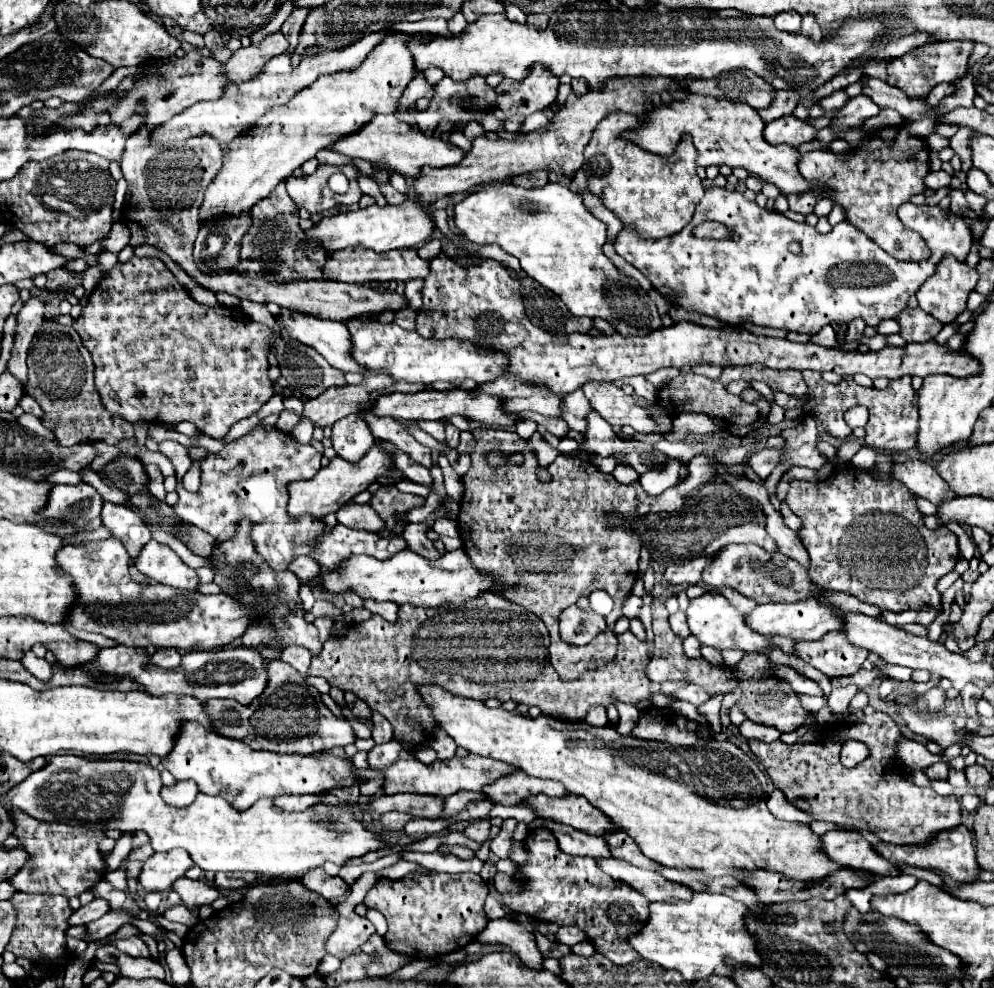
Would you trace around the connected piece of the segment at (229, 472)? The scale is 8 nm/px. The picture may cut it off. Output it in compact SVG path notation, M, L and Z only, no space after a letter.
M260 426L254 428L250 434L240 438L238 442L230 442L218 453L210 453L208 458L200 462L202 466L202 484L196 494L184 490L182 476L190 468L188 452L182 444L174 440L160 442L158 448L166 454L172 464L176 466L178 478L178 496L180 500L174 504L174 512L188 524L202 528L204 532L212 534L216 540L226 540L234 534L236 524L242 518L248 518L266 532L252 532L252 542L256 552L270 564L274 570L286 570L288 562L298 554L310 554L312 542L322 530L322 520L312 516L302 516L298 520L286 514L288 504L288 490L286 484L292 480L308 480L318 472L322 454L312 446L304 446L296 442L290 434L280 430L262 430Z

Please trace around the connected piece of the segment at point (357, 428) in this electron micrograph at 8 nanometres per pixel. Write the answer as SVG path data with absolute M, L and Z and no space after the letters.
M350 414L332 426L332 448L340 458L348 462L358 462L362 454L366 454L366 448L372 448L372 446L374 446L374 436L370 436L370 428L366 428L366 422L362 420L362 416Z

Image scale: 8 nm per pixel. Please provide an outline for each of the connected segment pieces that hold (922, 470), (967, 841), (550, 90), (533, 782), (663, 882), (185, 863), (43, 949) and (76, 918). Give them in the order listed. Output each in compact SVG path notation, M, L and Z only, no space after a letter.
M906 460L904 464L896 464L890 474L898 482L902 482L912 494L928 498L932 504L940 504L942 500L954 498L954 492L938 476L936 468L928 462Z
M960 824L958 828L936 832L926 844L894 846L894 844L880 842L874 848L880 856L886 856L886 860L890 860L890 864L894 864L900 872L902 872L902 864L908 864L922 870L930 870L930 872L944 872L952 876L956 882L970 882L978 876L978 862L976 862L976 854L972 846L972 832L964 824Z
M544 66L530 68L528 76L520 82L502 80L496 86L496 102L498 108L506 112L506 116L528 116L536 110L544 110L556 100L558 90L558 76L554 76Z
M518 770L518 772L510 772L510 776L502 776L502 778L494 780L494 784L486 784L486 788L482 788L482 792L488 794L488 798L492 798L492 802L496 802L496 804L514 806L540 792L548 794L548 796L564 796L566 788L562 788L562 784L558 784L554 780L534 778L534 776L528 776L526 772Z
M596 860L598 868L602 872L610 874L614 880L628 884L636 892L640 892L650 902L666 902L666 900L688 900L692 896L692 890L684 884L666 880L664 876L656 874L654 870L642 870L638 866L626 864L626 860Z
M174 848L168 852L154 852L142 866L138 882L146 892L160 892L166 894L174 880L186 874L194 862L190 860L188 852L182 848Z
M16 892L10 900L18 912L18 922L6 950L10 950L14 956L28 958L34 964L48 964L48 966L62 968L68 962L68 950L64 938L64 930L68 928L66 920L72 914L72 908L68 906L68 898L54 896L54 894Z
M94 898L90 904L86 906L80 906L72 916L70 916L70 926L80 926L80 924L88 924L100 916L104 916L106 912L110 910L110 906L100 900L100 898Z

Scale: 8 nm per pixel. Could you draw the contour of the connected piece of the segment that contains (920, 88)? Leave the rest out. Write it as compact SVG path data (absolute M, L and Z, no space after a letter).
M960 40L960 42L932 42L924 44L918 50L912 50L904 54L902 58L894 58L888 64L888 84L898 86L908 96L928 96L928 92L940 84L940 82L954 82L956 78L962 78L968 68L968 56L972 52L972 42Z

